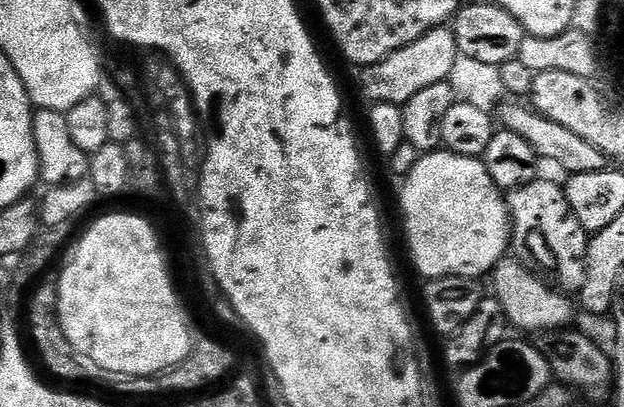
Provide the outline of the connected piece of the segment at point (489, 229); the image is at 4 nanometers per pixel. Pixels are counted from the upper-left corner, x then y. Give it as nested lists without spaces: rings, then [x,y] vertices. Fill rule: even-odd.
[[[440,149],[430,153],[420,154],[417,165],[413,165],[411,172],[402,180],[403,192],[399,195],[399,207],[403,210],[403,231],[407,234],[407,251],[411,254],[411,263],[423,274],[424,280],[440,279],[441,277],[469,277],[482,280],[490,276],[502,259],[508,254],[507,246],[512,246],[513,232],[511,230],[511,213],[507,210],[507,200],[504,192],[496,187],[489,177],[482,158],[469,155],[455,155],[452,151]]]

